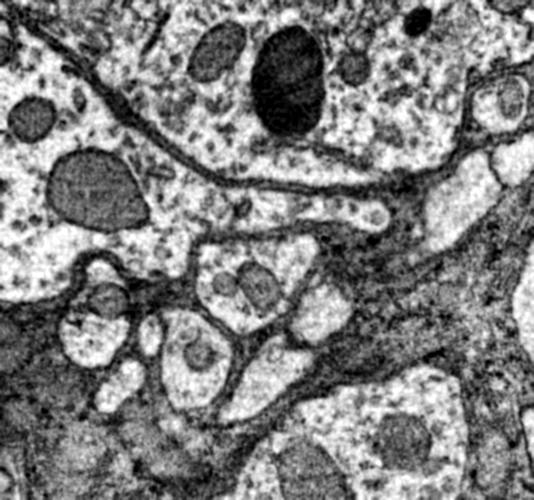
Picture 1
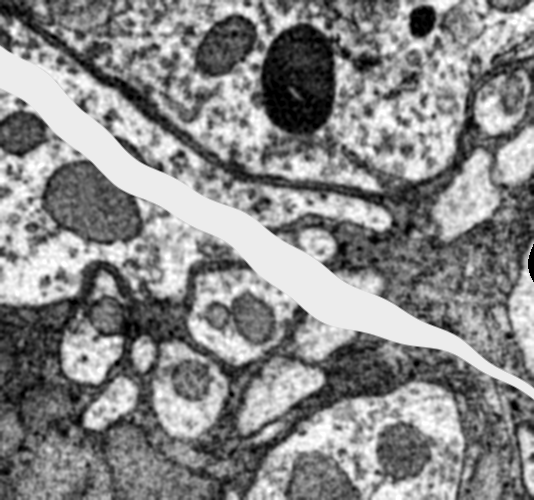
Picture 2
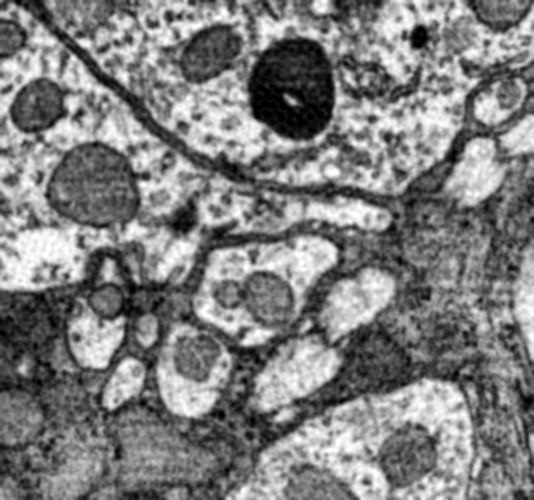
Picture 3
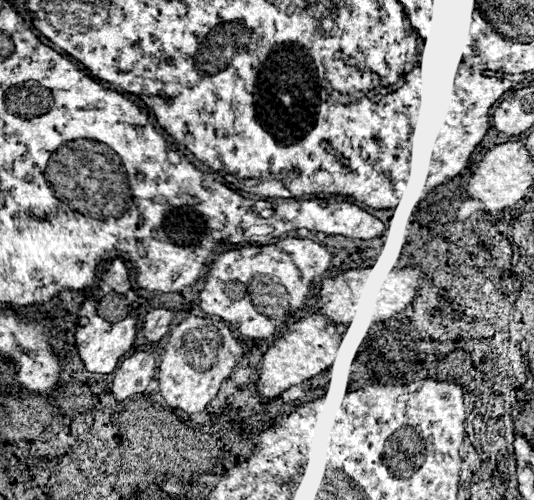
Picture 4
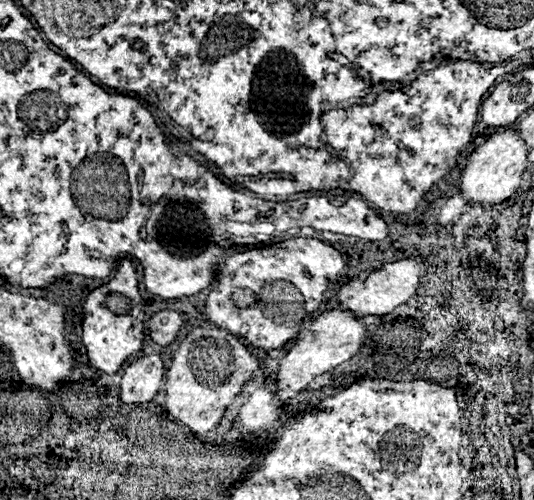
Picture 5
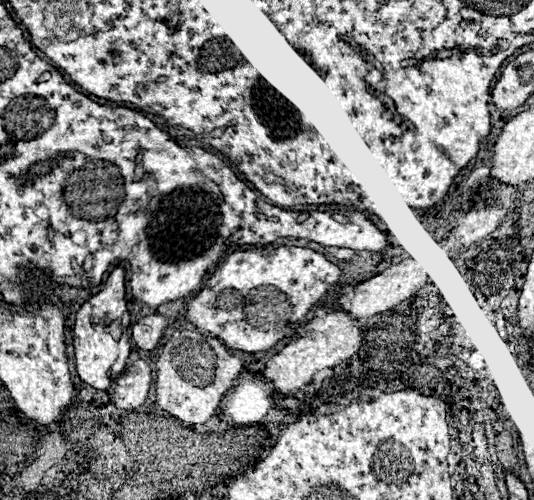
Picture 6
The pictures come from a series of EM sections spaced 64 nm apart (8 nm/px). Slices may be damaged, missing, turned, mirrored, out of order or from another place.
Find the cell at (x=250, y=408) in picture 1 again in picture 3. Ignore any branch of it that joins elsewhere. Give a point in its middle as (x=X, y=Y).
(x=298, y=367)

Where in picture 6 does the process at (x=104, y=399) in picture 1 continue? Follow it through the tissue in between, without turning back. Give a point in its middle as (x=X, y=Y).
(x=134, y=389)

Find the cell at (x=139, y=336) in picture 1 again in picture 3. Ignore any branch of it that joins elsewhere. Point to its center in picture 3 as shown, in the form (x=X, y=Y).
(x=148, y=327)

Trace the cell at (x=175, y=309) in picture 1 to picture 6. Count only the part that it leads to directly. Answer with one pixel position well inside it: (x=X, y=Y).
(x=193, y=372)

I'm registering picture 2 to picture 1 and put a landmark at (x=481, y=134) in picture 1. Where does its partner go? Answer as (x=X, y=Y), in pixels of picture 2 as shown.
(x=478, y=142)

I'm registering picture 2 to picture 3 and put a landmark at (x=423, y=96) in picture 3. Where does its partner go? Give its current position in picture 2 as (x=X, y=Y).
(x=425, y=90)

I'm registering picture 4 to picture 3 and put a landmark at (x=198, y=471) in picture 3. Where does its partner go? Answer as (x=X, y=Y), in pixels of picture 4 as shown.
(x=192, y=460)

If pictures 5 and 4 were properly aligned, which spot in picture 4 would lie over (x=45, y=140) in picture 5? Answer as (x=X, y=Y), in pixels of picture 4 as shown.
(x=28, y=125)

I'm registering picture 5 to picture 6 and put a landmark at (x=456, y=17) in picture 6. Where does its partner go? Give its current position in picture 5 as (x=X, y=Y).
(x=455, y=30)

